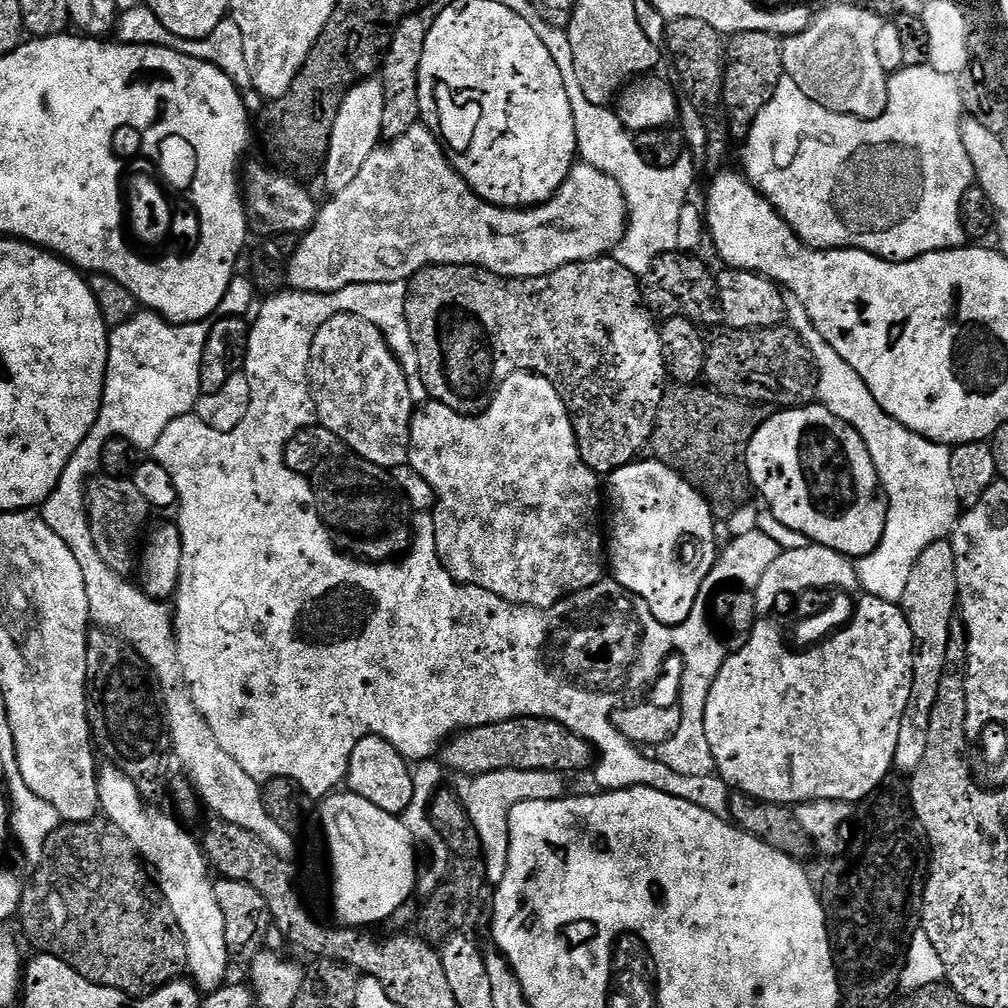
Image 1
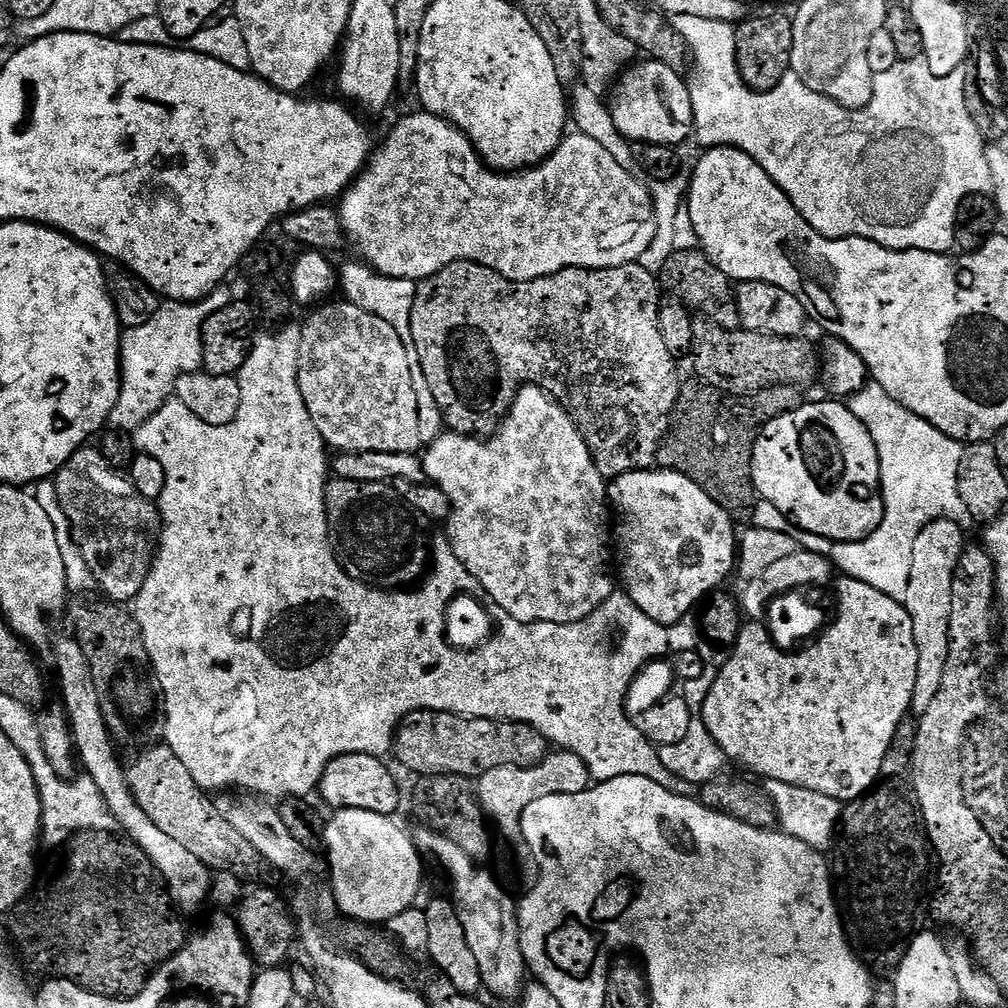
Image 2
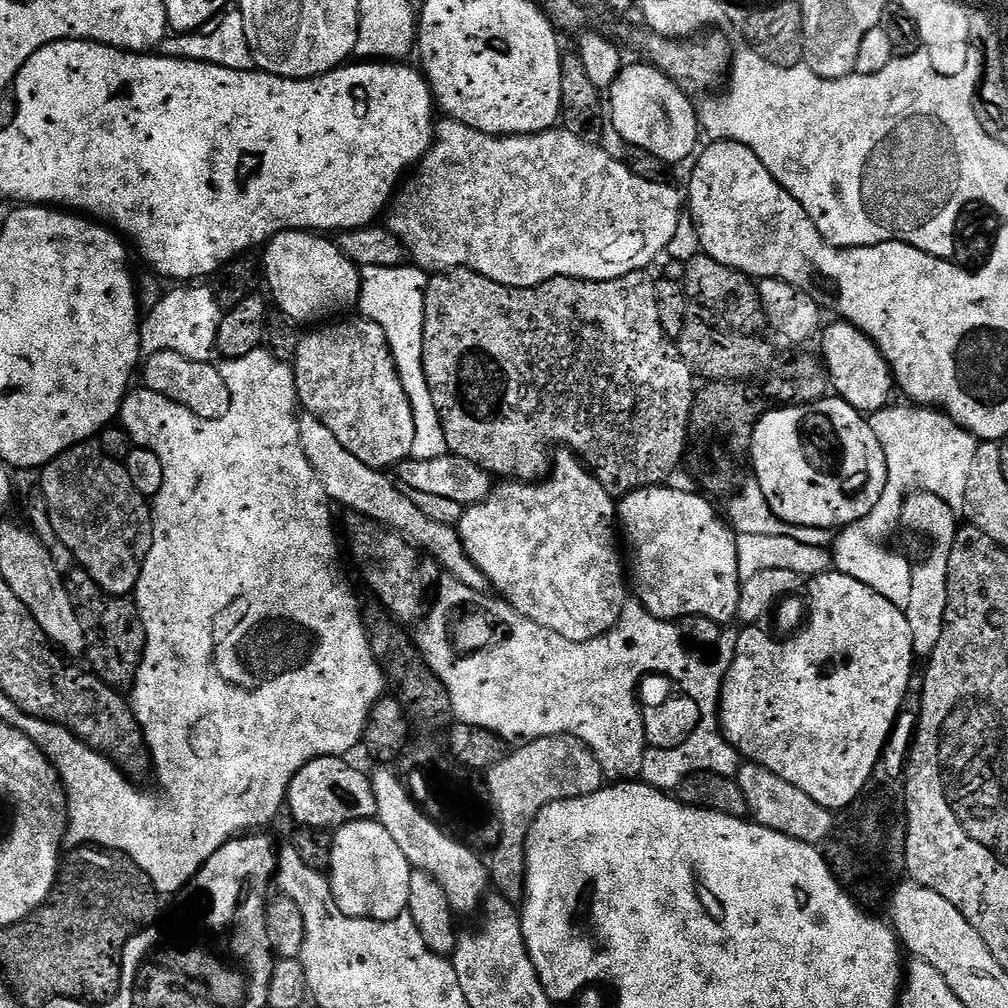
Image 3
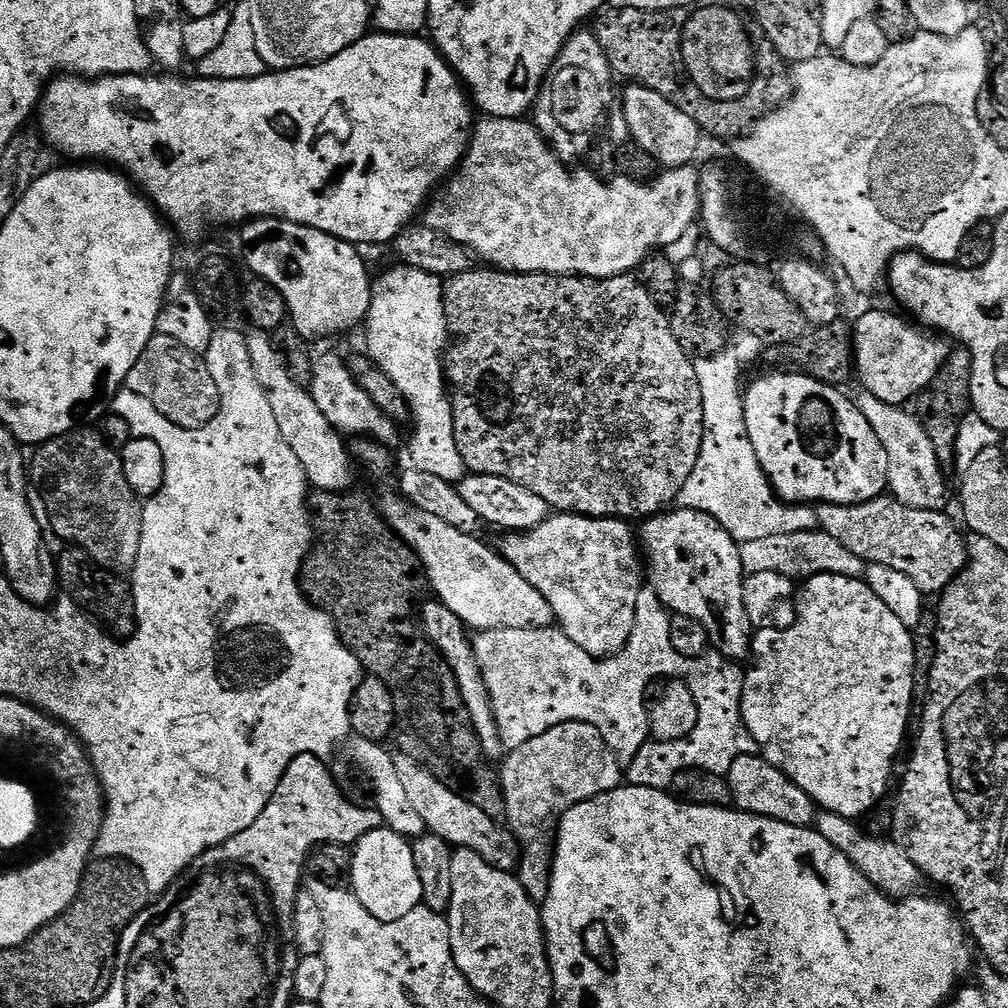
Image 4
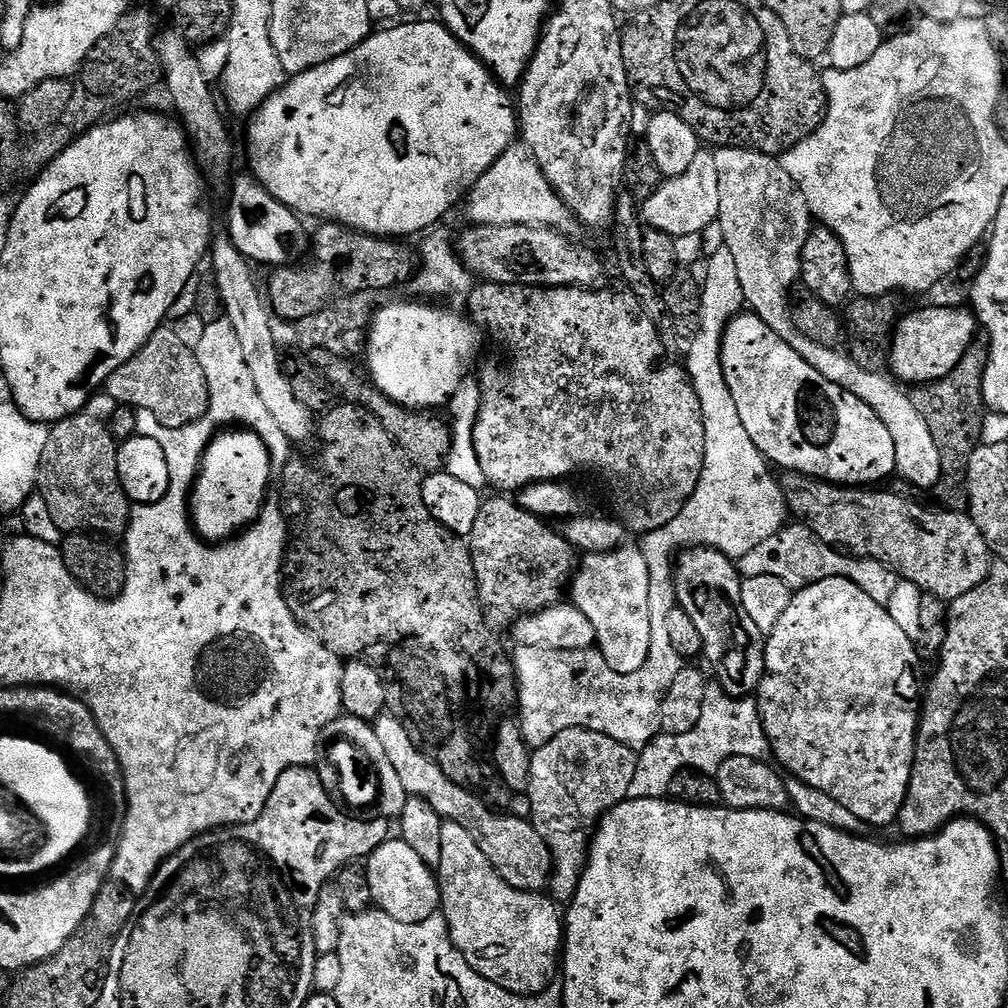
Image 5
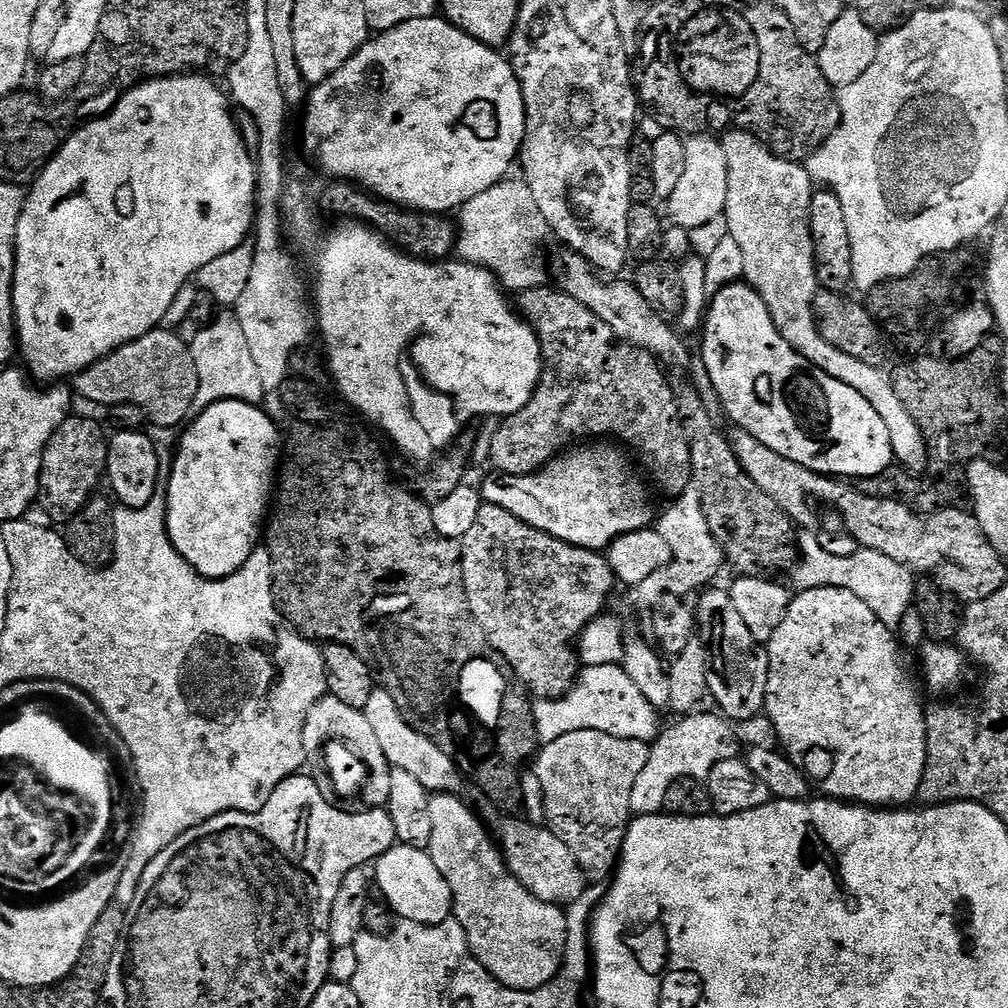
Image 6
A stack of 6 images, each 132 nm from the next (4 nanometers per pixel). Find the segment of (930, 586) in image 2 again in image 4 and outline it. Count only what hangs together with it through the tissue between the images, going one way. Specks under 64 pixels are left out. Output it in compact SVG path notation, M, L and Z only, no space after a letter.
M861 391L854 403L860 413L870 422L870 430L878 434L878 442L882 442L882 450L886 450L888 459L887 491L893 500L902 502L914 510L941 511L945 506L948 488L944 485L944 472L940 469L941 457L936 455L930 438L926 438L926 430L922 430L920 421L911 411L895 404L887 404L874 394Z

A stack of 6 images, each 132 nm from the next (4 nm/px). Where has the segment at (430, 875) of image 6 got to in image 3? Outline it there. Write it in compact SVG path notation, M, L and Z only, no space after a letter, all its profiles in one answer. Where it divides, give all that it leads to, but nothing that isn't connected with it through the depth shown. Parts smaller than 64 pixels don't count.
M375 819L356 820L352 824L344 824L335 829L332 838L330 879L332 893L346 915L360 916L363 920L393 920L405 915L408 911L408 899L412 893L413 871L412 863L408 861L398 842L390 838L390 830L383 828Z

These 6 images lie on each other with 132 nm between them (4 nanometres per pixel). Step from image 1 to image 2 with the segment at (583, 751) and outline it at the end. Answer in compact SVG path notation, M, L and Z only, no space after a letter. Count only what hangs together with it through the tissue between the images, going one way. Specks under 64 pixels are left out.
M416 711L397 727L392 752L406 769L420 778L479 778L490 770L498 770L498 766L529 768L542 762L549 751L548 741L529 724L455 716L449 712Z

